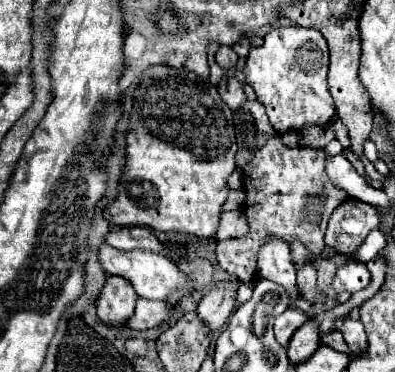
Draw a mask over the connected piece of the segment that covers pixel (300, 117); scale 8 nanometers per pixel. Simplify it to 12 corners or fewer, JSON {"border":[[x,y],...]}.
{"border":[[277,27],[245,79],[277,133],[335,115],[329,49],[315,29]]}

